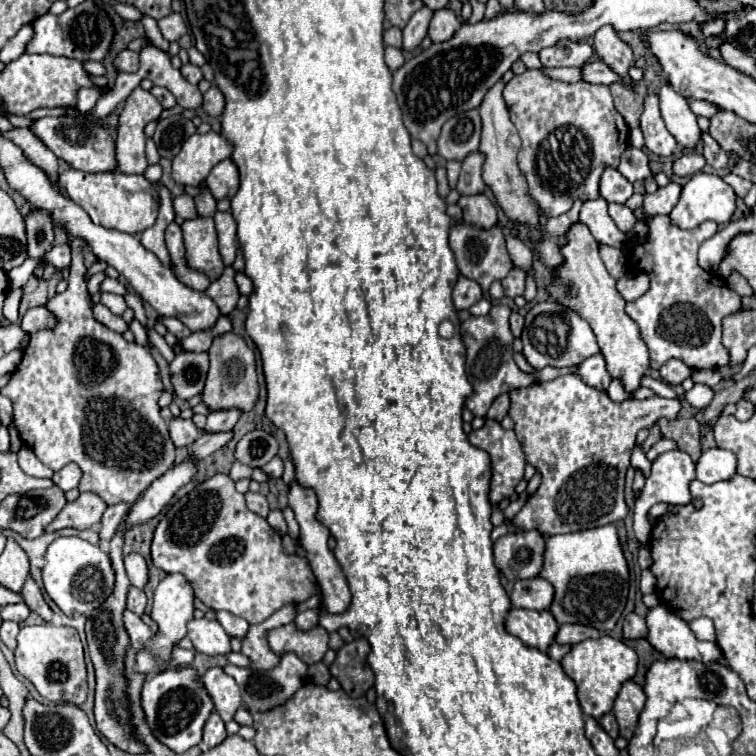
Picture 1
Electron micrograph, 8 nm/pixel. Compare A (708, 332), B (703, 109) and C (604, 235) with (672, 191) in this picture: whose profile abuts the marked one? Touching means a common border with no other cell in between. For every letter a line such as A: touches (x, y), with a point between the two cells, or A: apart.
A: touches (656, 215)
B: apart
C: apart

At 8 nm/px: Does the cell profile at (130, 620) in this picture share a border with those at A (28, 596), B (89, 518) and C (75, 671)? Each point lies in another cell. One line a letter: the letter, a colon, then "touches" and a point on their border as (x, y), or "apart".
A: apart
B: apart
C: apart

